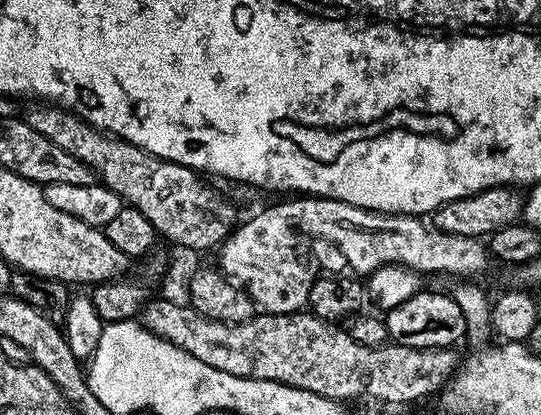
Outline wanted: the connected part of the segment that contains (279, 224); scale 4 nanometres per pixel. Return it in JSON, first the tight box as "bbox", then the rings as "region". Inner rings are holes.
{"bbox":[218,197,490,315],"region":[[[288,197],[285,199],[288,199],[285,203],[274,204],[273,207],[268,207],[265,211],[260,211],[257,215],[250,216],[245,223],[243,220],[218,248],[218,254],[220,254],[218,266],[220,270],[223,271],[229,279],[239,283],[240,286],[247,291],[249,297],[256,302],[257,308],[266,315],[292,315],[295,311],[303,311],[307,308],[308,298],[310,297],[310,285],[314,285],[314,281],[318,278],[316,259],[312,256],[312,239],[321,239],[326,246],[333,247],[333,249],[348,262],[348,267],[352,270],[349,272],[355,273],[360,277],[372,275],[375,271],[383,267],[402,267],[413,273],[425,271],[428,275],[464,275],[460,277],[476,277],[472,275],[482,274],[483,271],[487,269],[488,263],[490,264],[490,252],[483,238],[458,237],[454,233],[442,233],[429,226],[423,218],[414,215],[387,215],[384,211],[366,211],[363,207],[355,207],[354,205],[343,203],[337,199],[322,199],[319,197]]]}

